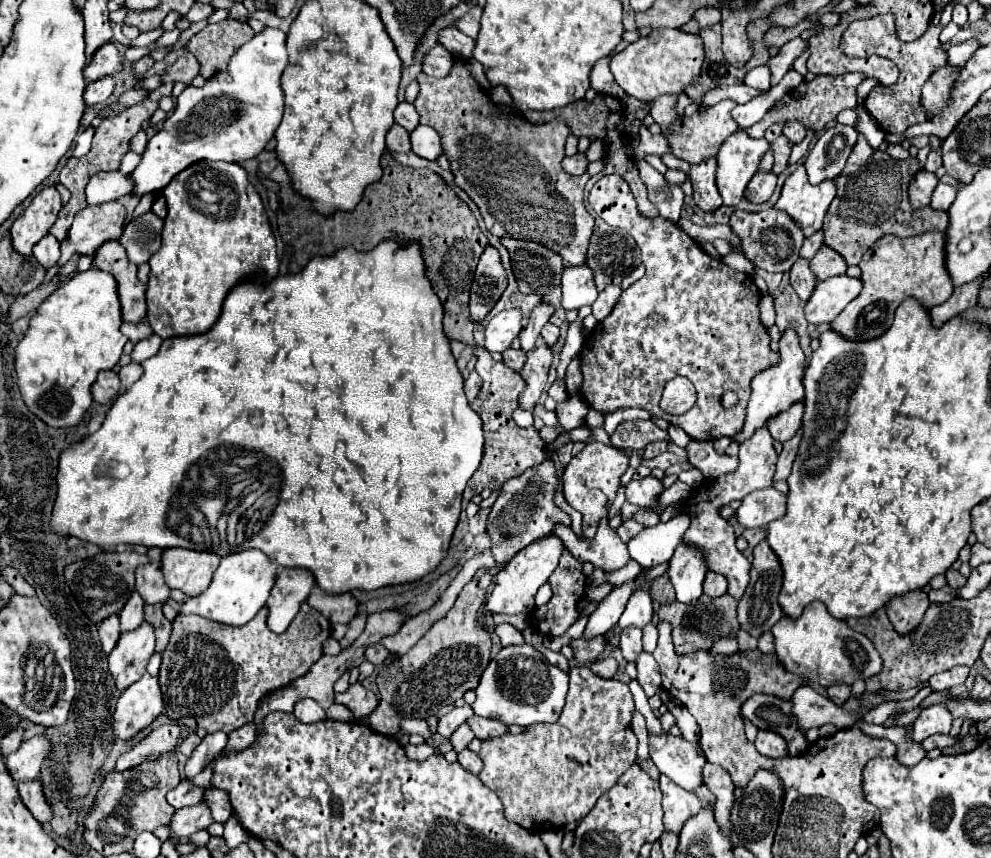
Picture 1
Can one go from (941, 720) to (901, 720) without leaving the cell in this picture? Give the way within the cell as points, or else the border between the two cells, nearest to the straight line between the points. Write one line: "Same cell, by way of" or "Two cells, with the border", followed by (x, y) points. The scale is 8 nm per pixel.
Two cells, with the border (912, 726), (915, 723), (915, 720), (919, 718), (919, 714), (921, 714), (921, 712), (923, 712), (923, 710), (927, 708)

